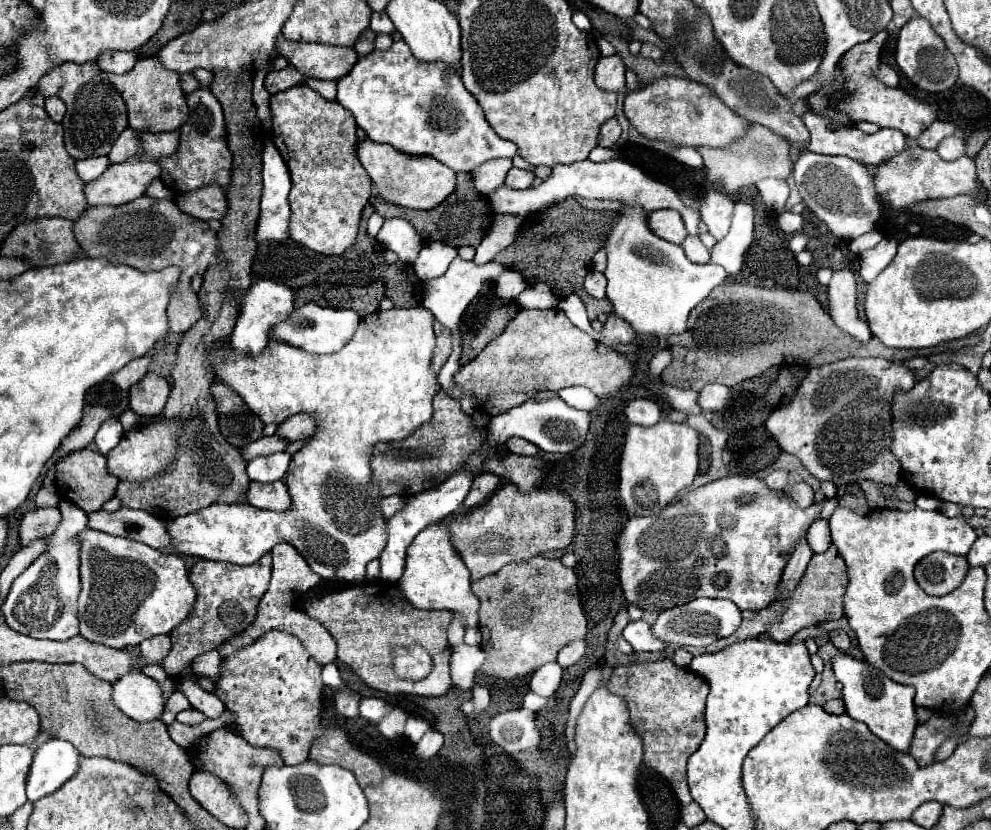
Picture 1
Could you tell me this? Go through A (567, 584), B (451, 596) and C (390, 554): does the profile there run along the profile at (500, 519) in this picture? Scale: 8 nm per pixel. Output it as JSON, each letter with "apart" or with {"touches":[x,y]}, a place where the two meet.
{"A":{"touches":[506,564]},"B":{"touches":[457,551]},"C":{"touches":[452,514]}}

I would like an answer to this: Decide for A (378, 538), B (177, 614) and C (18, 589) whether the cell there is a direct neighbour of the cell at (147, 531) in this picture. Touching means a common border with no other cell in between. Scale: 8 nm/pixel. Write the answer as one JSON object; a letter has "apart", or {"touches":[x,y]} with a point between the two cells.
{"A":{"touches":[168,535]},"B":{"touches":[128,539]},"C":{"touches":[86,521]}}

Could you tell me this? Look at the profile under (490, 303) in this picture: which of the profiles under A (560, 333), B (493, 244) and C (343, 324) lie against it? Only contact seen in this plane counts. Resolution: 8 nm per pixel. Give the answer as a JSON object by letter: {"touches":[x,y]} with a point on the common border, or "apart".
{"A":{"touches":[490,341]},"B":"apart","C":"apart"}

